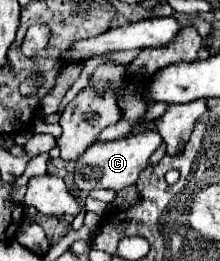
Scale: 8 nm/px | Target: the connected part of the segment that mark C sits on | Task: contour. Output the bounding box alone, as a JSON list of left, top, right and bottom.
[74,130,162,192]

